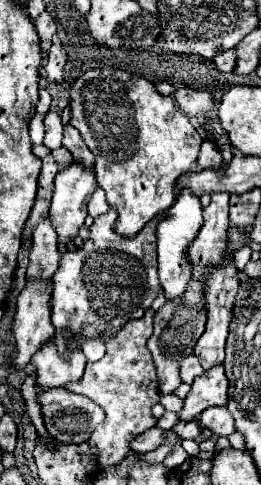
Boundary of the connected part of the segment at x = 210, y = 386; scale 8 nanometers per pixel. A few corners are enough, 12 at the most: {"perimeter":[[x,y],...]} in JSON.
{"perimeter":[[214,366],[192,382],[178,412],[196,420],[210,406],[226,406],[228,378]]}

